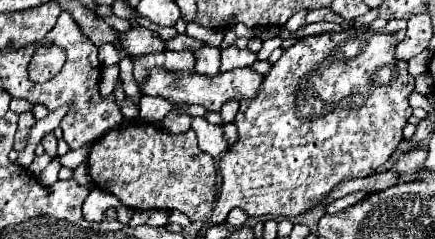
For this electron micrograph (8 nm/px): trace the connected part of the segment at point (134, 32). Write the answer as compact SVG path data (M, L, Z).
M138 27L138 29L130 29L128 33L124 33L122 39L124 51L132 57L136 55L148 55L148 53L162 53L166 49L166 41L156 37L150 29L146 27Z

